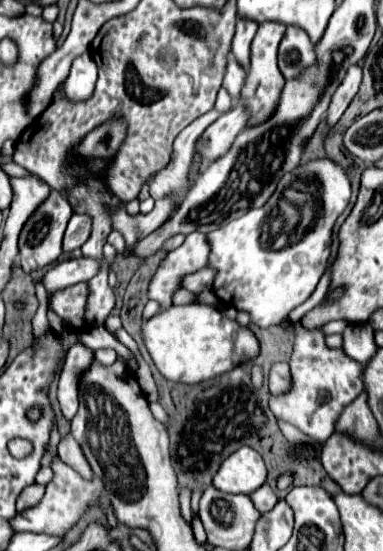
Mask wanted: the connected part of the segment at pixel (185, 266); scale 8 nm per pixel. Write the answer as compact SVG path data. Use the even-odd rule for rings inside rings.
M188 233L184 243L166 253L148 285L148 299L158 301L160 309L172 305L172 295L182 289L182 279L208 265L210 243L204 233Z

